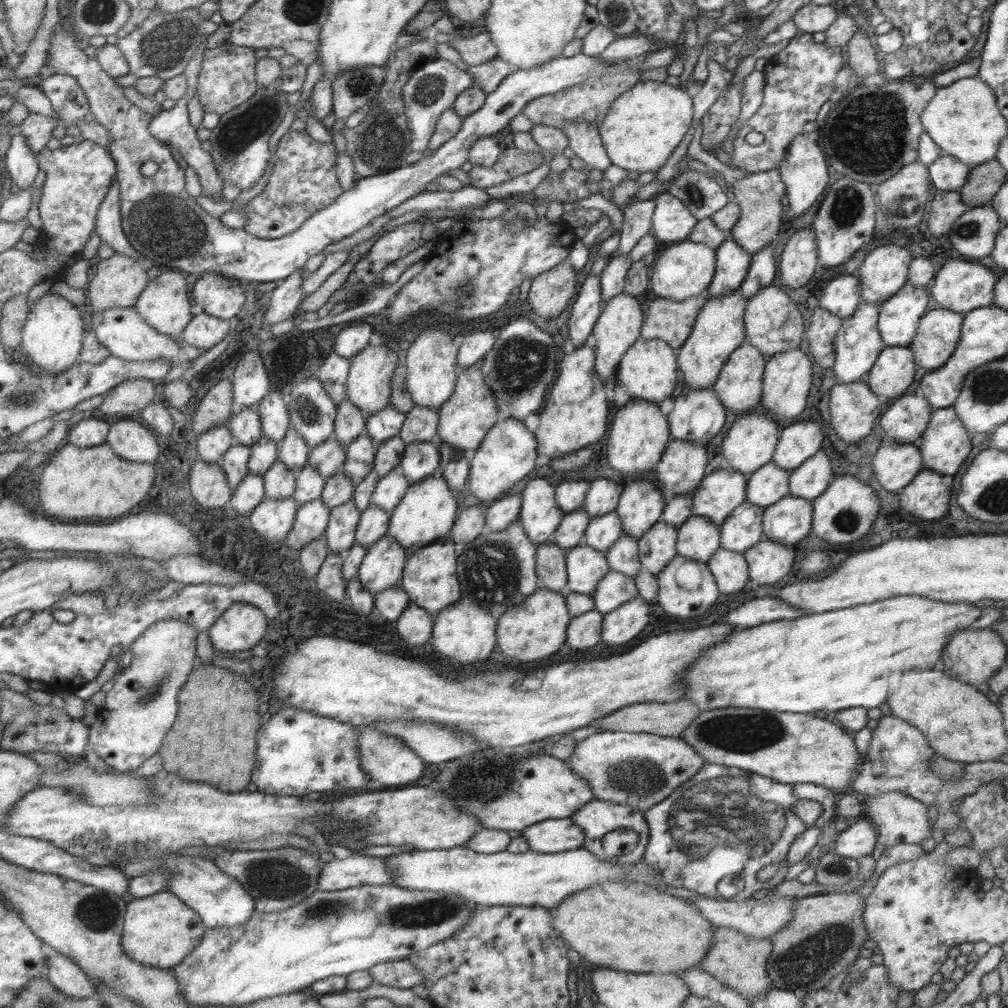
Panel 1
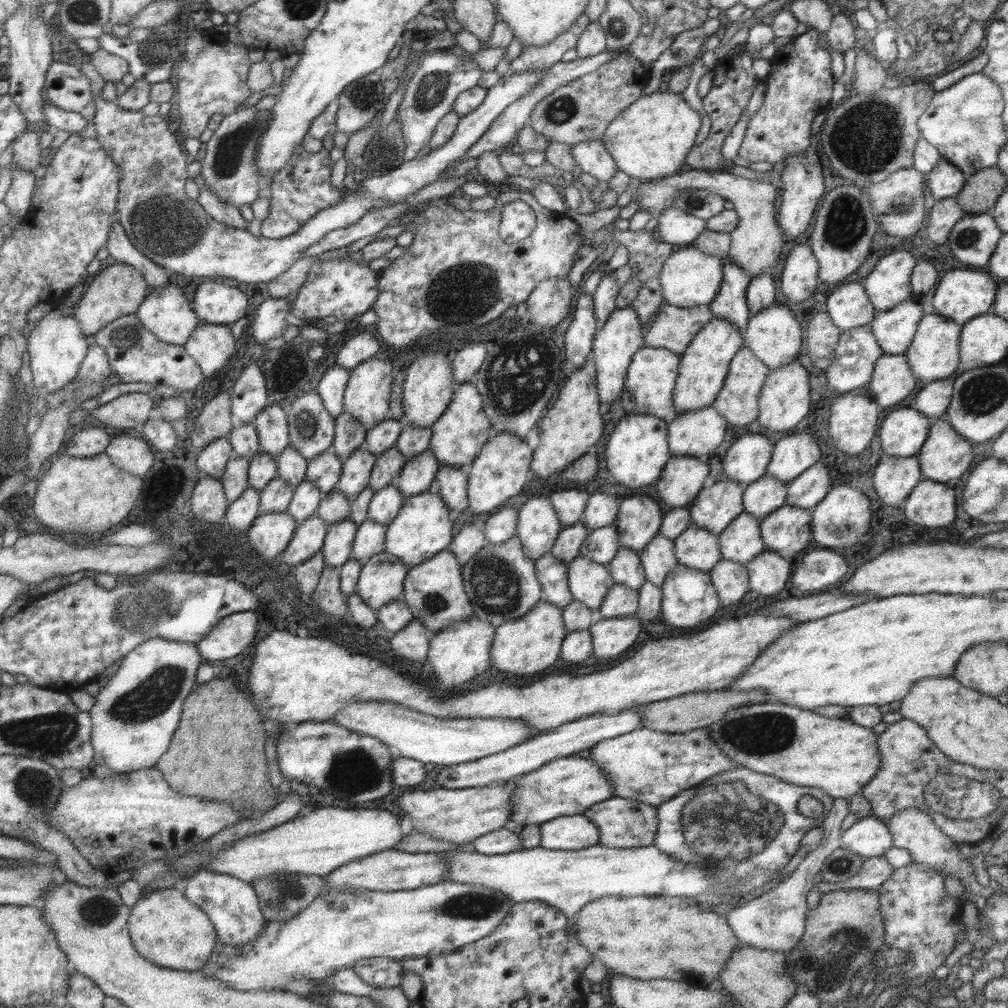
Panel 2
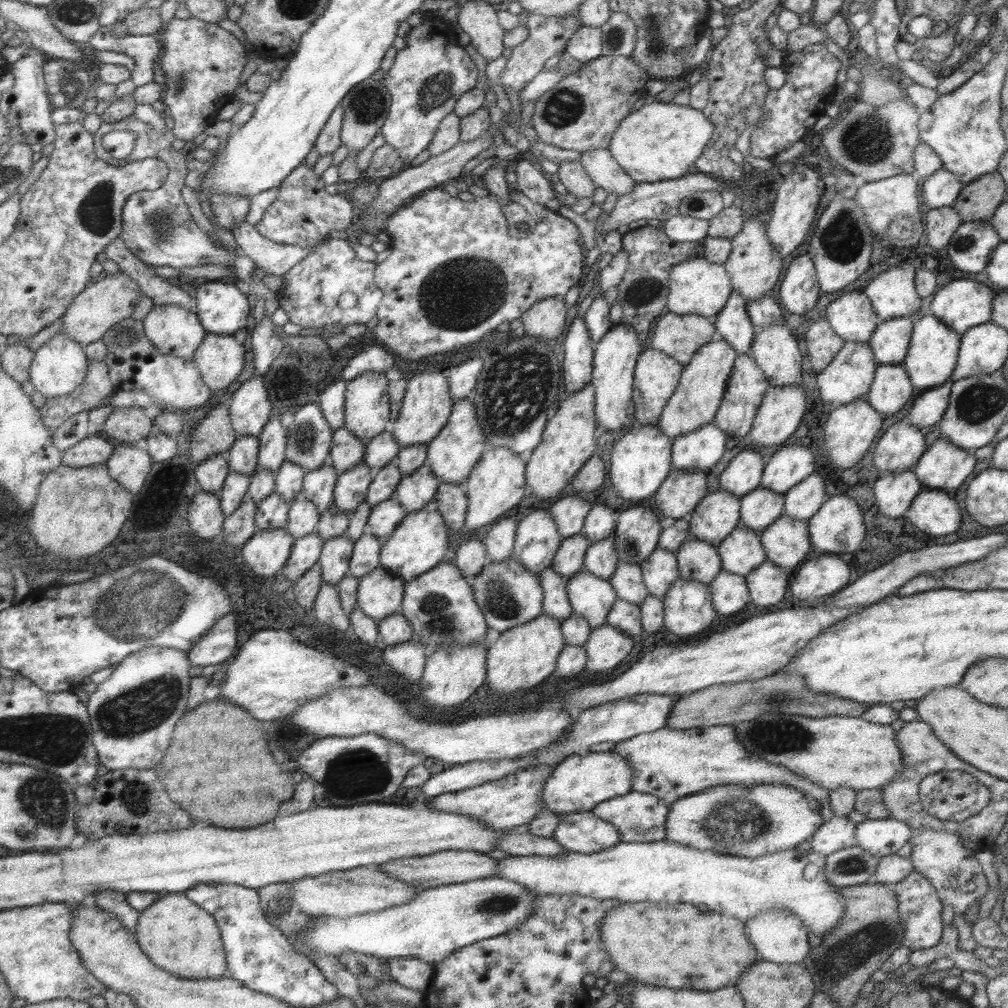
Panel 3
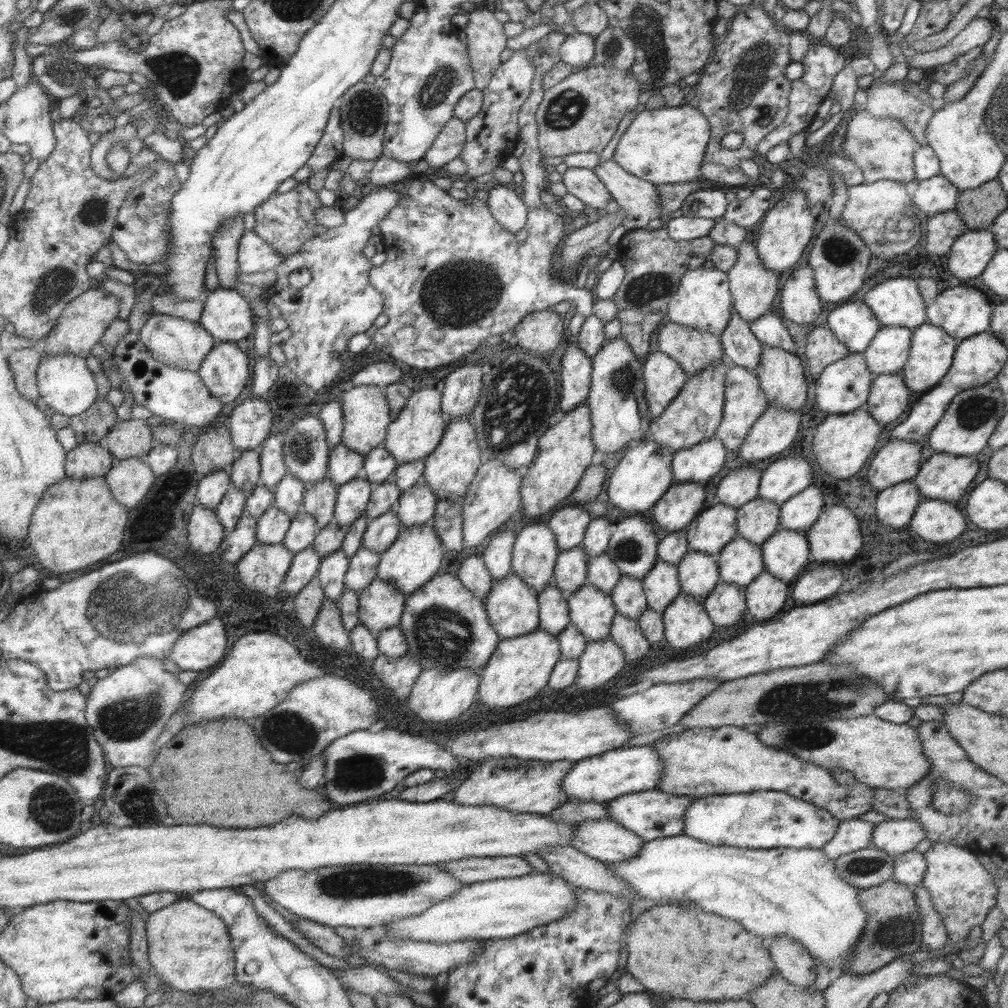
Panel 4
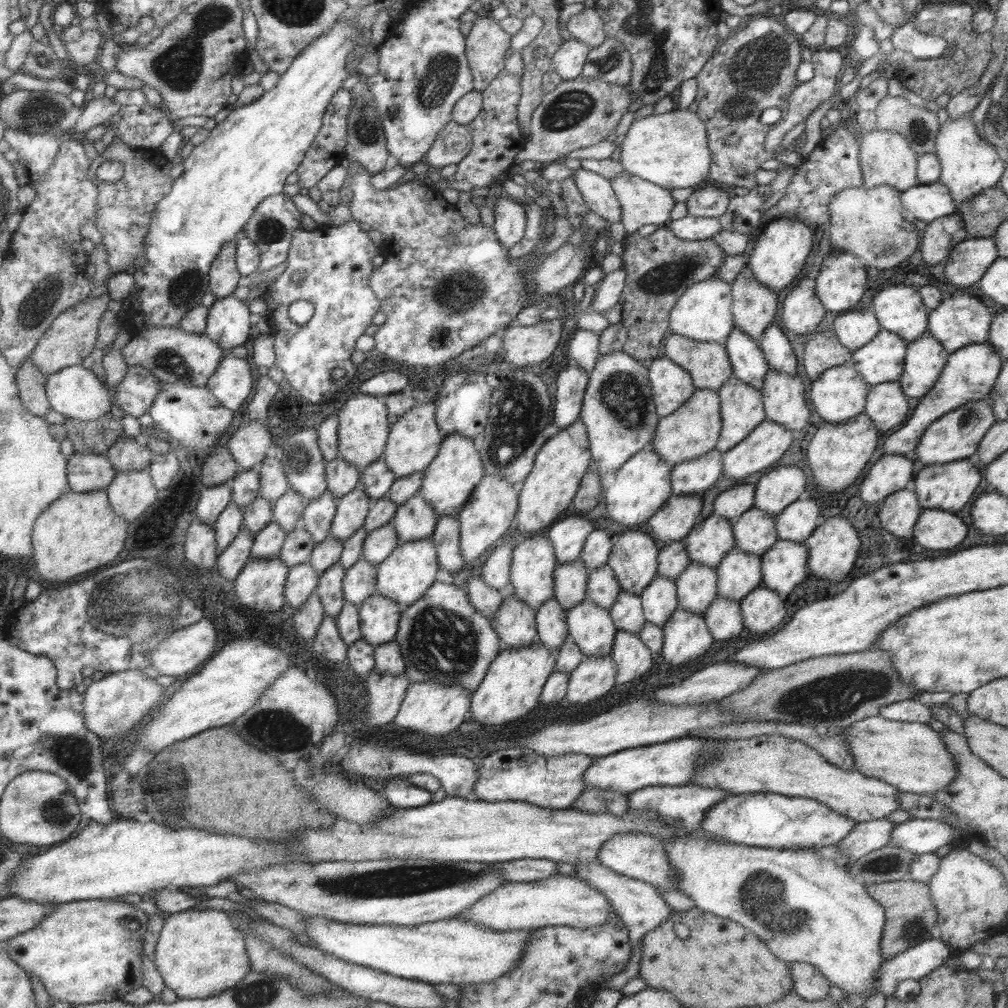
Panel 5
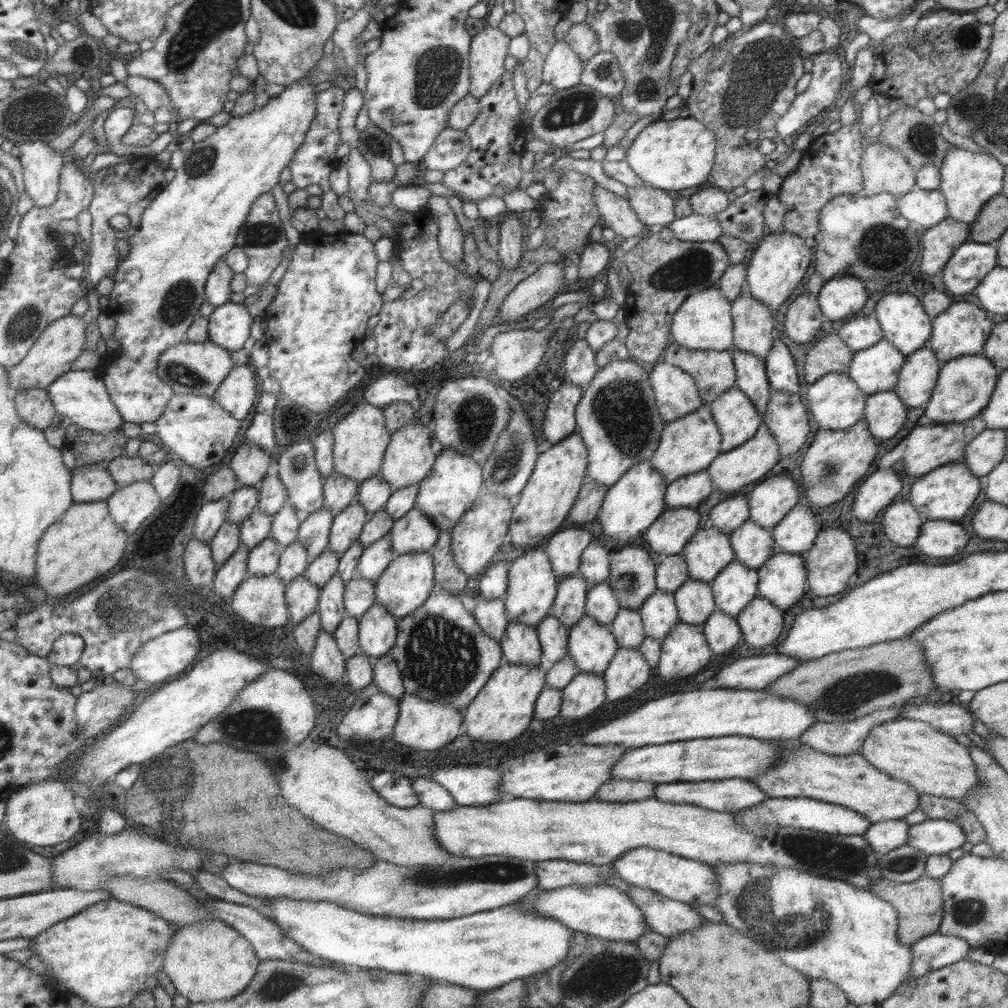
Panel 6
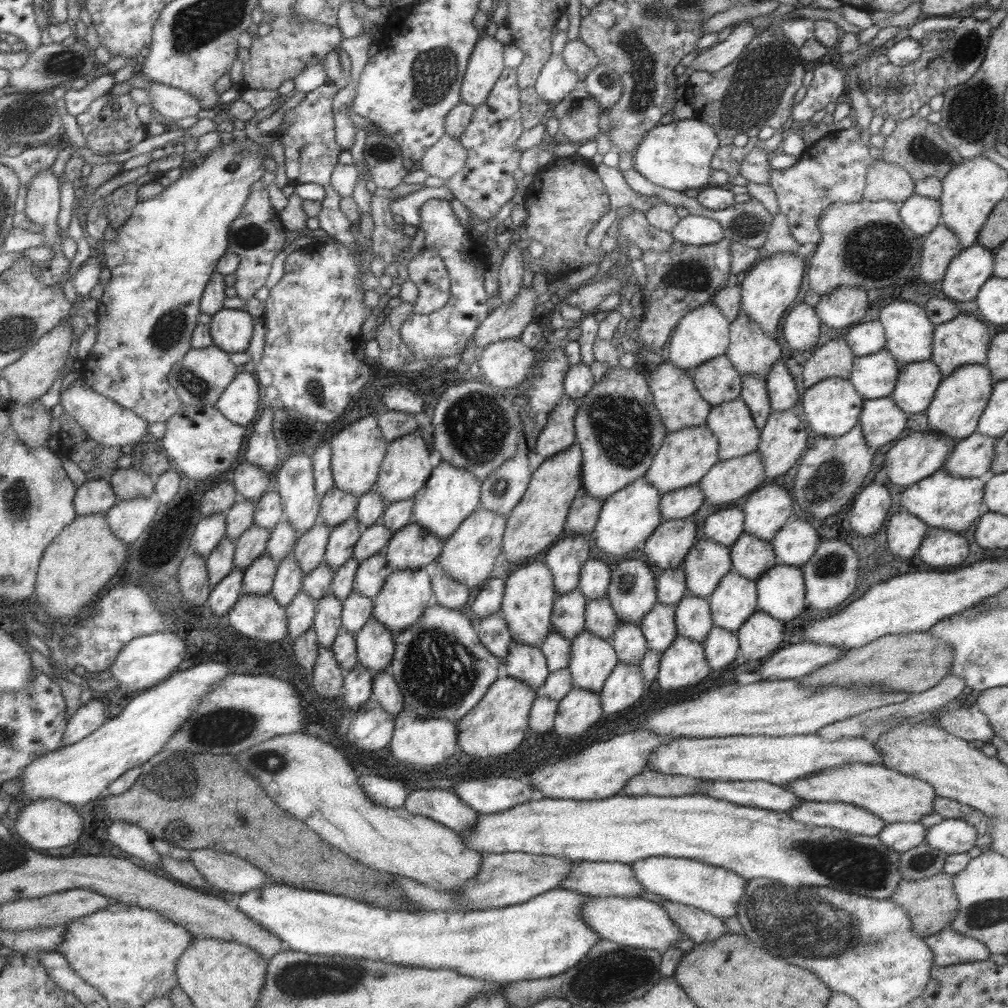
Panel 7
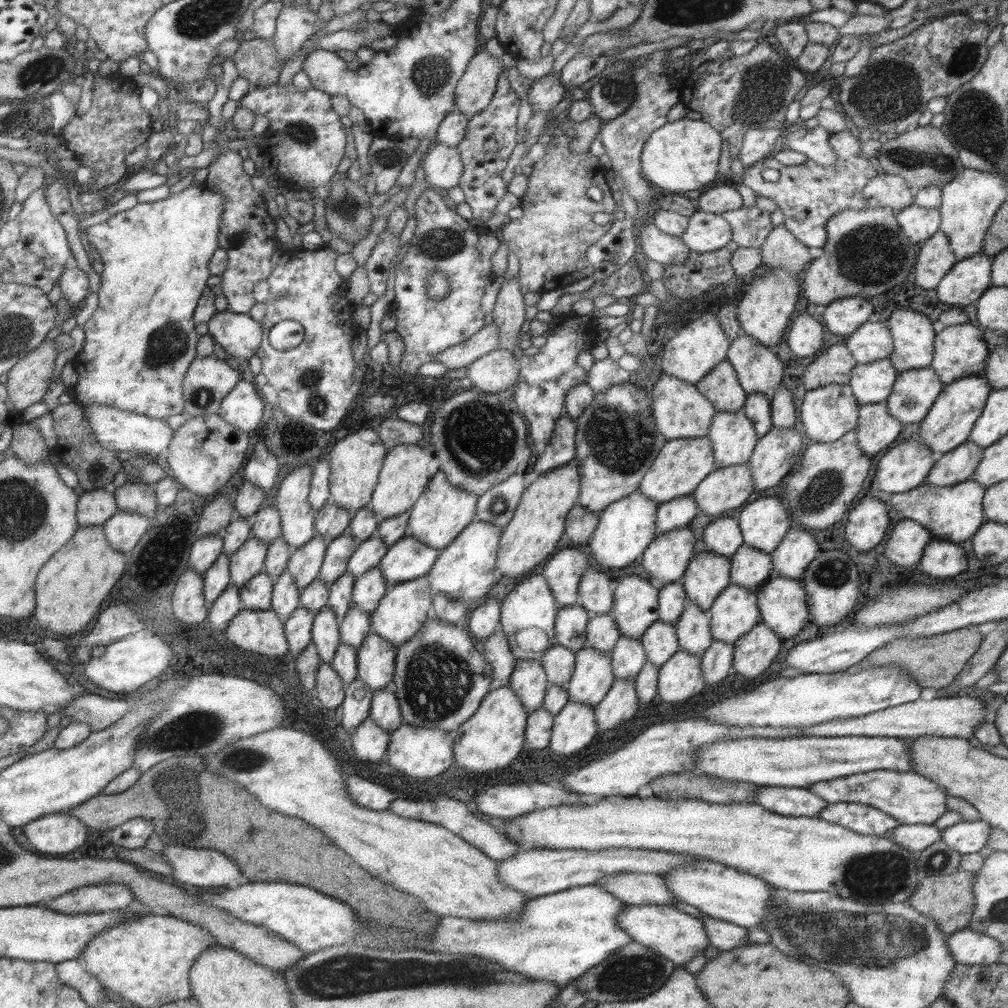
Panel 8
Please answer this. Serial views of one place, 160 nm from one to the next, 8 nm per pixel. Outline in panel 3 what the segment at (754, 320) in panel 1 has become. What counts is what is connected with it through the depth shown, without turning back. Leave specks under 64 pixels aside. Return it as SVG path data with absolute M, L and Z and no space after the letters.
M785 322L763 325L756 330L748 350L771 386L799 386L801 354L795 335Z

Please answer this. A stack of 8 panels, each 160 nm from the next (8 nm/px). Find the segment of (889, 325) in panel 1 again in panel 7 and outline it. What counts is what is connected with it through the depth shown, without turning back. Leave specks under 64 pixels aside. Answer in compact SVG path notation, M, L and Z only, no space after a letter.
M886 348L867 356L852 356L853 368L848 380L864 400L889 397L894 390L900 364Z

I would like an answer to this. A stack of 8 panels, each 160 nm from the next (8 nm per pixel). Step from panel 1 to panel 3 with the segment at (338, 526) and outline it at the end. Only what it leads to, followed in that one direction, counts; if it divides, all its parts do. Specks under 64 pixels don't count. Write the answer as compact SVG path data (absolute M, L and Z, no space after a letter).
M344 534L323 541L318 563L325 582L335 585L348 573L353 543Z

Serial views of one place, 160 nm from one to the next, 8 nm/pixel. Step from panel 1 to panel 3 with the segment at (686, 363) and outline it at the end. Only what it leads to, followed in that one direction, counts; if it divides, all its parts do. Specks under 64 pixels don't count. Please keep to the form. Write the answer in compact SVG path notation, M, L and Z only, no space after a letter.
M714 337L695 349L689 364L682 366L679 384L673 390L673 395L667 400L657 421L656 427L670 441L685 432L691 432L702 424L714 419L719 404L725 393L727 380L735 362L736 350L720 337Z

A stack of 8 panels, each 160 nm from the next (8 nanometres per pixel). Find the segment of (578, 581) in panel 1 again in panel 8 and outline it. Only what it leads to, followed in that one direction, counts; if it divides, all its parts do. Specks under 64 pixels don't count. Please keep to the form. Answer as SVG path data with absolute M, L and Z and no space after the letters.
M581 648L574 652L573 672L566 686L568 700L594 707L614 679L609 654Z

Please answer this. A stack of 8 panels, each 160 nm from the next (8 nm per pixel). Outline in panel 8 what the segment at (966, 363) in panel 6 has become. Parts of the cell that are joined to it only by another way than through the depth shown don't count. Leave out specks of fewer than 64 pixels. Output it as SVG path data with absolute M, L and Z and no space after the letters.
M981 374L965 376L951 384L944 384L925 418L920 420L918 441L926 444L936 457L968 441L977 417L985 407L989 392L989 384Z

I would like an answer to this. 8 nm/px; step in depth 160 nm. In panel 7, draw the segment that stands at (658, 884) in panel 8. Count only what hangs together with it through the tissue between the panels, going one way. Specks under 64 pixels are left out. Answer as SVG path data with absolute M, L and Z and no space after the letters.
M577 861L577 864L573 864L571 872L567 878L563 878L559 882L559 889L571 890L578 892L579 894L591 895L591 896L630 896L637 897L641 890L645 891L635 877L631 873L631 866L624 863L613 863L613 862L589 862L589 861Z

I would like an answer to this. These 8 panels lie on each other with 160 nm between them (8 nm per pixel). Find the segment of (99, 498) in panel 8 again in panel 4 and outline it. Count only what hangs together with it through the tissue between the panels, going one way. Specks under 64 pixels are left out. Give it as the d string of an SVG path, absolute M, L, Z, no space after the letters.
M97 443L77 444L73 450L66 452L64 473L69 478L84 479L104 476L111 468L112 454Z

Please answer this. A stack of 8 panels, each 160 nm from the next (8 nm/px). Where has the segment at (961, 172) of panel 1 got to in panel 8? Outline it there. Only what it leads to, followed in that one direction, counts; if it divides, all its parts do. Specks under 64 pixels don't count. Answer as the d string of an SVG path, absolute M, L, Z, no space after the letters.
M914 202L895 213L895 218L913 244L921 245L940 227L939 209L920 207Z

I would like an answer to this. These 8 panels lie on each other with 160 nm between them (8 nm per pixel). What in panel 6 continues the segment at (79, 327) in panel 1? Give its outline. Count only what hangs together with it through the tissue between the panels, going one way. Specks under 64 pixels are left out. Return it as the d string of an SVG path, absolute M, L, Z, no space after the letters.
M98 369L96 370L69 370L53 380L45 389L51 400L54 412L67 416L72 424L89 430L97 436L117 434L121 431L124 420L115 409L109 394L101 382Z

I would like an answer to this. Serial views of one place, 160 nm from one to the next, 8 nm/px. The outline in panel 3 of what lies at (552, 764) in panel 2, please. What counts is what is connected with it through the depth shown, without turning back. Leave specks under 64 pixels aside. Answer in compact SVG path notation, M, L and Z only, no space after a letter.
M589 752L586 755L570 754L555 764L542 784L542 806L555 814L590 811L597 803L623 796L630 791L632 770L628 762L616 752Z

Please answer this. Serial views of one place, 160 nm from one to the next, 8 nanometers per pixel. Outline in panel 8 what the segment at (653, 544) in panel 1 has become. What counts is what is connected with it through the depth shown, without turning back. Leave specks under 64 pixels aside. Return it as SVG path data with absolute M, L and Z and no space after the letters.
M652 622L639 638L646 660L657 668L661 666L679 646L674 625L668 622Z

